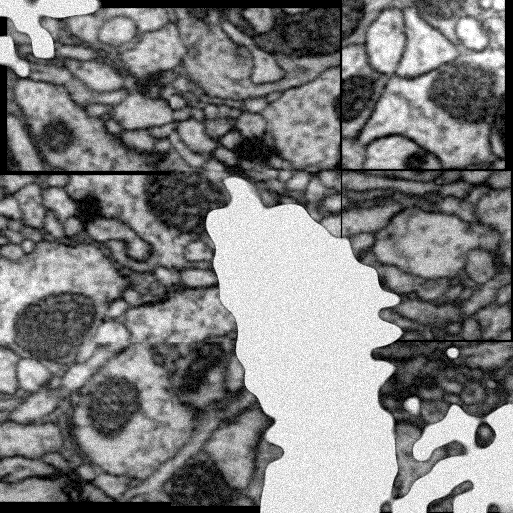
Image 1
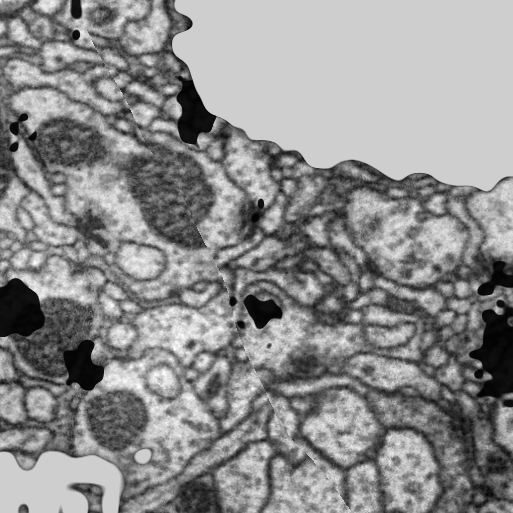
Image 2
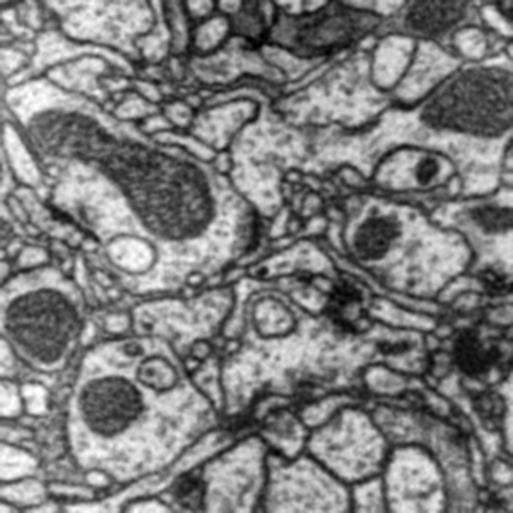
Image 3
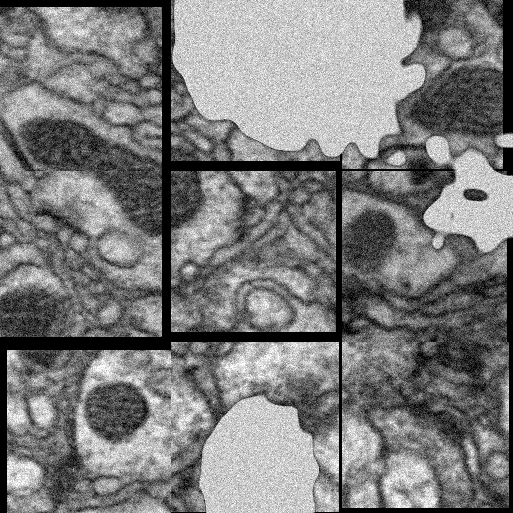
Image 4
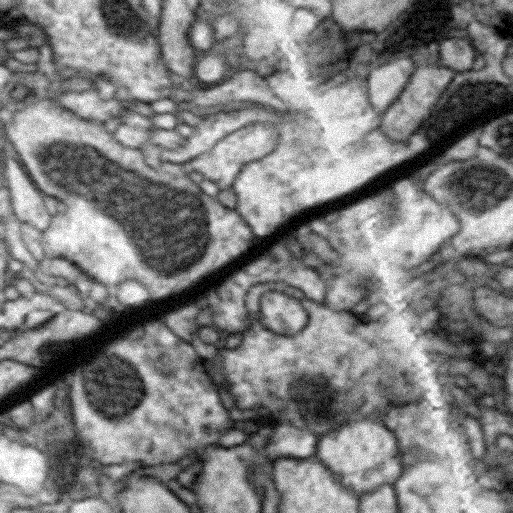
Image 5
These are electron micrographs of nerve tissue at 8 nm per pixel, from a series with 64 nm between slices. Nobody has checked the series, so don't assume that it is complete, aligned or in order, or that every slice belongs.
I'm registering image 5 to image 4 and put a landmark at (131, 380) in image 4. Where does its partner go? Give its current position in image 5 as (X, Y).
(126, 353)

